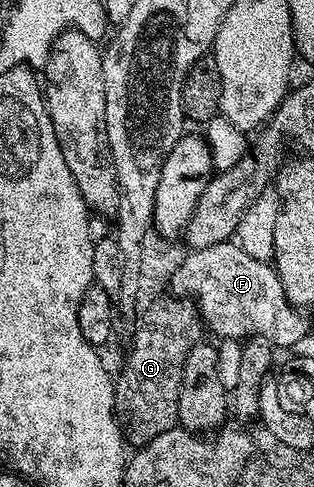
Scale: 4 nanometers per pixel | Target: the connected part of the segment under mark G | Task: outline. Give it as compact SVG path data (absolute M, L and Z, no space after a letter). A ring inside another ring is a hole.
M186 297L169 298L152 304L139 317L126 364L114 379L114 414L118 416L123 439L134 449L178 423L184 361L190 350L204 339L202 316L193 302Z

